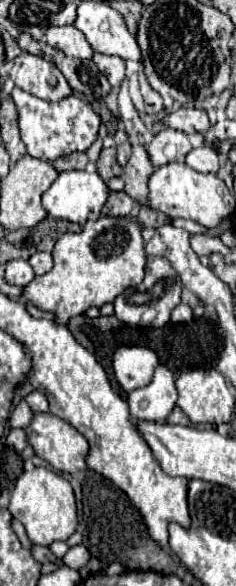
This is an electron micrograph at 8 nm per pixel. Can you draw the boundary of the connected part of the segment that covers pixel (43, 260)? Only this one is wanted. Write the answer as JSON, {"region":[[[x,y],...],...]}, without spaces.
{"region":[[[36,253],[36,255],[30,257],[30,263],[32,263],[36,275],[44,275],[44,273],[48,273],[48,271],[52,269],[52,265],[54,265],[50,253]]]}

